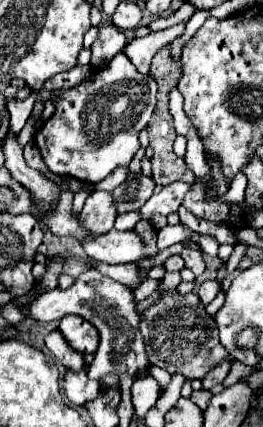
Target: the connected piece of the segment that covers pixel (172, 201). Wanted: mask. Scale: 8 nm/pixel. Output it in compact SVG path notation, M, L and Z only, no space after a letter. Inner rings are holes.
M175 181L175 183L167 185L167 187L163 187L157 195L153 195L147 201L147 205L143 205L139 209L141 211L141 219L149 221L155 213L159 213L159 215L175 213L181 207L181 201L183 201L187 191L189 191L189 185L183 183L183 181Z

